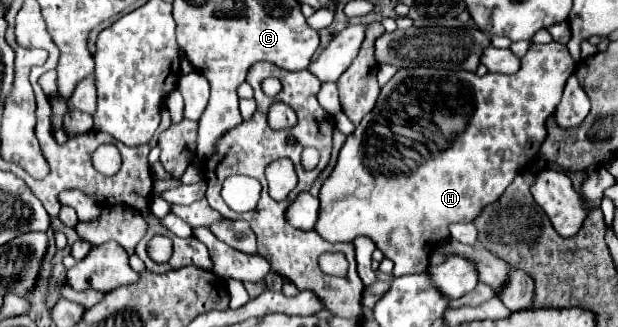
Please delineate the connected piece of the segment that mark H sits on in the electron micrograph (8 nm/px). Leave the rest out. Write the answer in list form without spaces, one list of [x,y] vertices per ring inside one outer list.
[[[552,41],[551,44],[531,44],[529,52],[521,58],[521,68],[511,74],[511,76],[503,76],[503,74],[485,74],[485,76],[477,76],[473,72],[465,72],[465,70],[435,70],[435,68],[401,68],[389,82],[387,86],[381,90],[379,100],[375,104],[375,110],[371,110],[361,124],[355,128],[353,134],[347,136],[337,164],[331,172],[331,176],[323,182],[321,190],[319,190],[319,200],[321,200],[321,212],[315,224],[315,230],[319,236],[323,236],[327,242],[335,244],[335,242],[351,242],[357,236],[369,236],[373,238],[373,242],[377,244],[377,248],[385,254],[385,258],[393,260],[395,268],[393,268],[393,276],[403,276],[403,274],[423,274],[425,272],[425,262],[427,262],[427,254],[433,250],[433,246],[437,246],[441,240],[449,238],[449,224],[453,222],[471,222],[477,218],[477,214],[491,204],[493,200],[497,200],[505,188],[513,182],[513,178],[529,164],[535,160],[535,156],[539,154],[539,146],[547,136],[547,128],[545,122],[547,118],[555,112],[555,106],[561,100],[563,94],[563,86],[565,80],[569,78],[569,74],[575,70],[575,60],[571,58],[569,50],[565,44]]]

